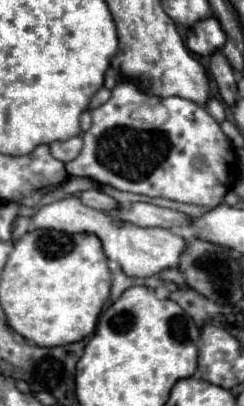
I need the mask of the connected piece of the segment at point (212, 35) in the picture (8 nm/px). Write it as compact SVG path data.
M214 17L196 23L196 27L190 29L188 39L186 39L188 49L202 57L214 55L216 51L224 47L224 43L226 43L226 35Z

